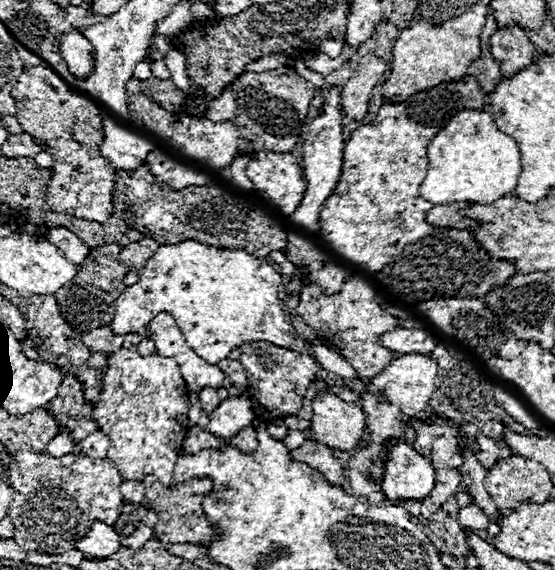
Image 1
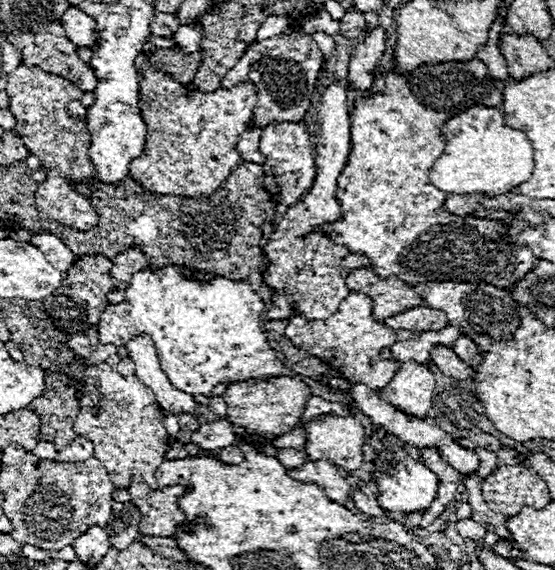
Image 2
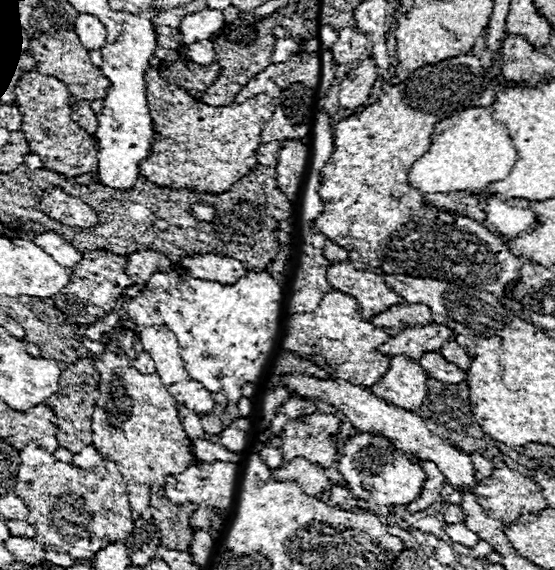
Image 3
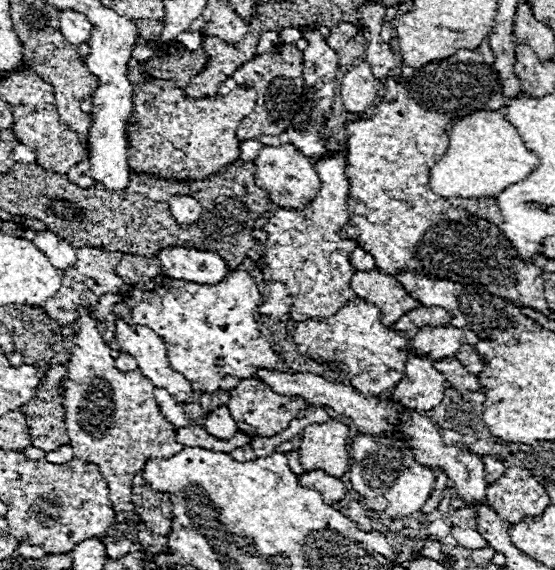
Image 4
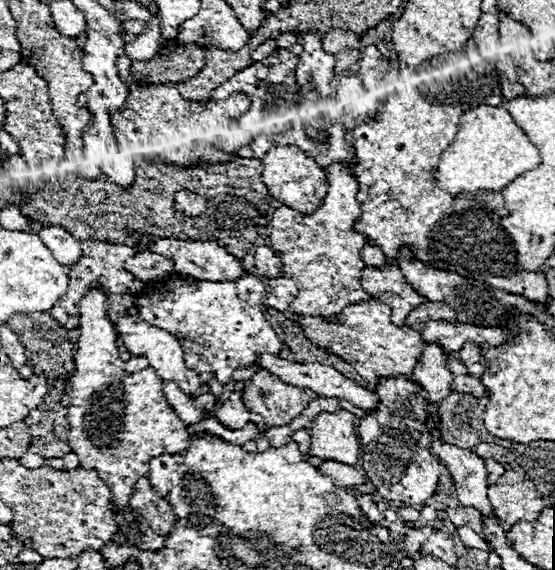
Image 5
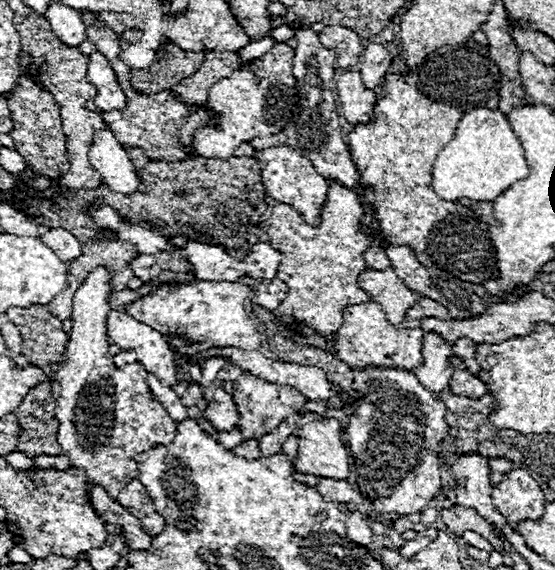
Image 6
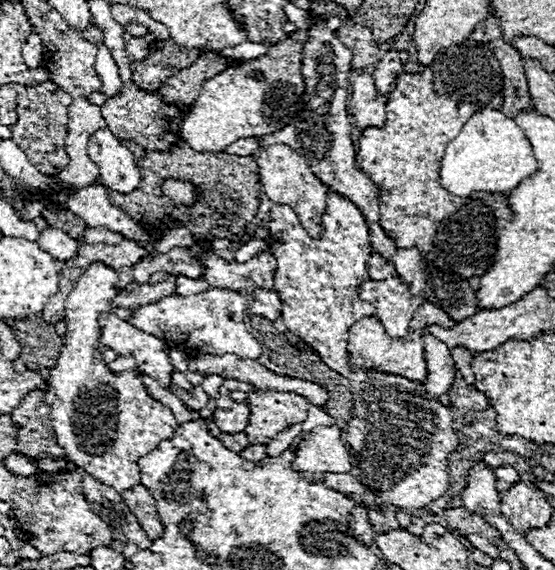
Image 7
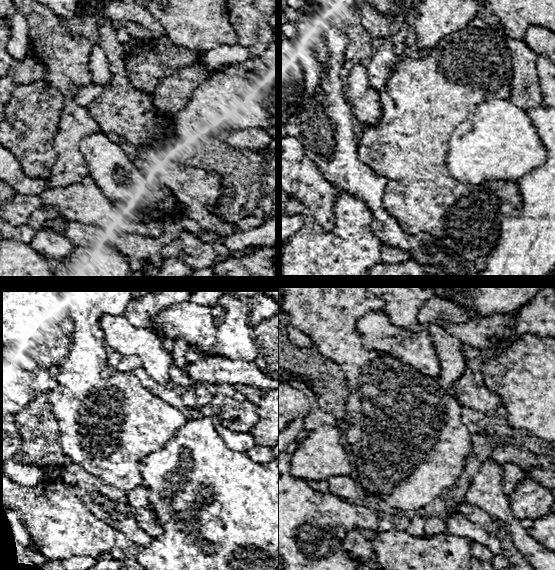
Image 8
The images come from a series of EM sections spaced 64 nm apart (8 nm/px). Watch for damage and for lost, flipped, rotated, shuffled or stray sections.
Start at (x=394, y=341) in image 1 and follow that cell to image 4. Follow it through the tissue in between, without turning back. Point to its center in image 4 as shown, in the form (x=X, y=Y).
(x=432, y=342)

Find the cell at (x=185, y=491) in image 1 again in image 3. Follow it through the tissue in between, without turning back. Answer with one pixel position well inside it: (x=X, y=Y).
(x=174, y=522)

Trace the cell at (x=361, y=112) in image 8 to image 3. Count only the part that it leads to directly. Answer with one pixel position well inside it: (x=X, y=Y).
(x=356, y=89)

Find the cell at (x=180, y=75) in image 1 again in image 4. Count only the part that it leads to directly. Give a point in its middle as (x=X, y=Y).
(x=190, y=41)

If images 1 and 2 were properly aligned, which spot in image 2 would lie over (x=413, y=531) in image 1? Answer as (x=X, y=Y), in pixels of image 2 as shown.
(x=414, y=544)

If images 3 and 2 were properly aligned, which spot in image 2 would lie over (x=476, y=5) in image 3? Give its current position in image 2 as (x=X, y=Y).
(x=482, y=7)

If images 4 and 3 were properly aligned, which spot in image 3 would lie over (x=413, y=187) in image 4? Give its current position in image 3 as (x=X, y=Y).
(x=393, y=183)

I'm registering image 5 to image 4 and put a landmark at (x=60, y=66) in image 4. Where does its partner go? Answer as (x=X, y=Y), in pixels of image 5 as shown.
(x=54, y=62)

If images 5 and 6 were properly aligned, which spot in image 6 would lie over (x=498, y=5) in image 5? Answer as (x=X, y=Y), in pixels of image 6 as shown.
(x=512, y=1)

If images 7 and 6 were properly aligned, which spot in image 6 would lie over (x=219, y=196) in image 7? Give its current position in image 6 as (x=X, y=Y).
(x=225, y=199)

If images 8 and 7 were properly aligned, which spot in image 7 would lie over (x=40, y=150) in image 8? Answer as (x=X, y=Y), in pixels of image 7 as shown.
(x=51, y=150)

